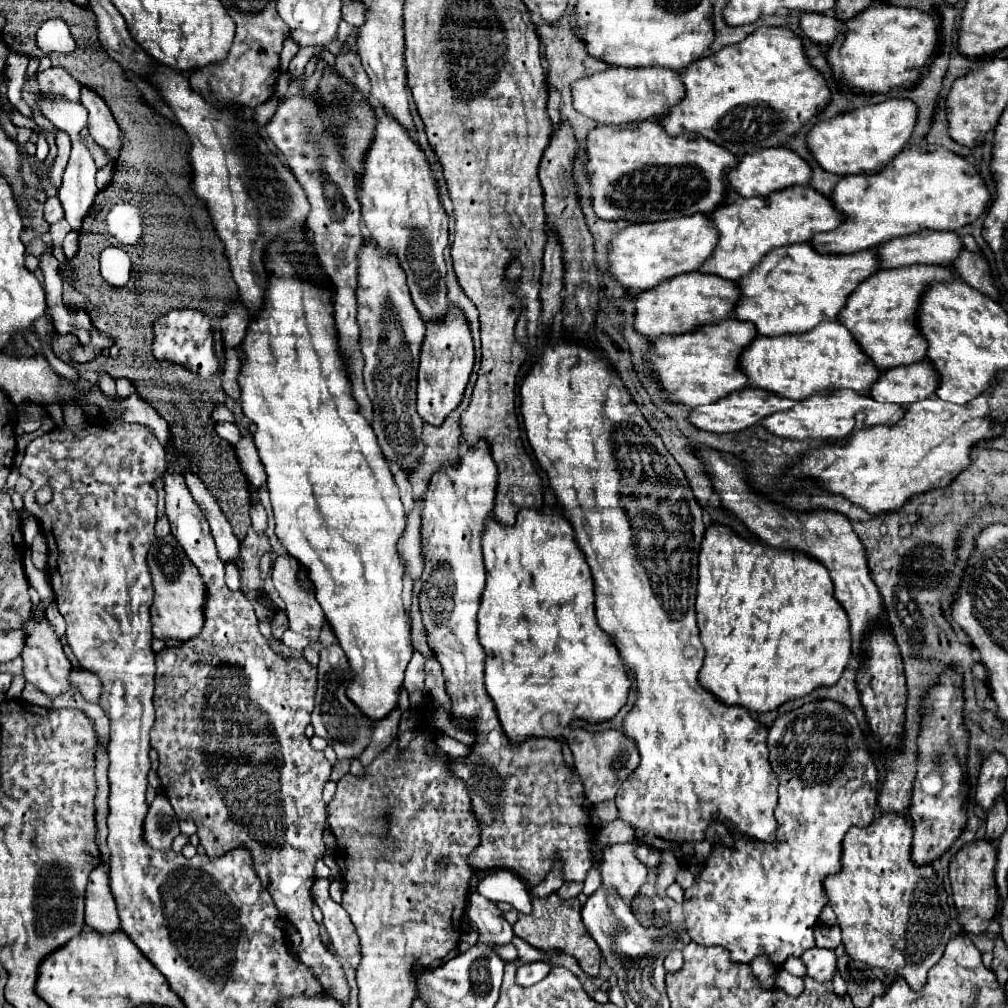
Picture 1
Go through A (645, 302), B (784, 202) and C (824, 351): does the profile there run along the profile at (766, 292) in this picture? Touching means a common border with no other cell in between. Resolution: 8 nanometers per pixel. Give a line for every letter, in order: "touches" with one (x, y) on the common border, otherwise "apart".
A: touches (737, 299)
B: touches (767, 253)
C: touches (796, 332)

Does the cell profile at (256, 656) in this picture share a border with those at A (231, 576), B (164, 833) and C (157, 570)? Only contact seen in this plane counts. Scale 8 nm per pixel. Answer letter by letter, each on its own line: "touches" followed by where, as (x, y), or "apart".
A: touches (226, 582)
B: touches (171, 806)
C: touches (201, 580)

